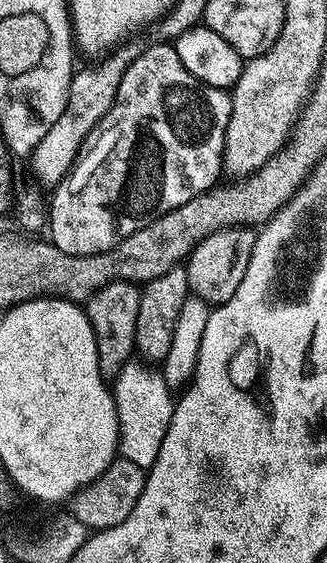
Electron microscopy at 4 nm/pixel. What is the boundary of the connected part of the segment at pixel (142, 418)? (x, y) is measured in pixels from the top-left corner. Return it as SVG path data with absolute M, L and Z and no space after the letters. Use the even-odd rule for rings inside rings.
M129 362L114 377L111 385L112 396L116 400L116 417L120 442L118 452L142 469L150 469L162 450L162 438L170 426L174 407L174 392L166 386L163 375L155 367L148 367L142 362ZM140 363L140 364L136 364Z

